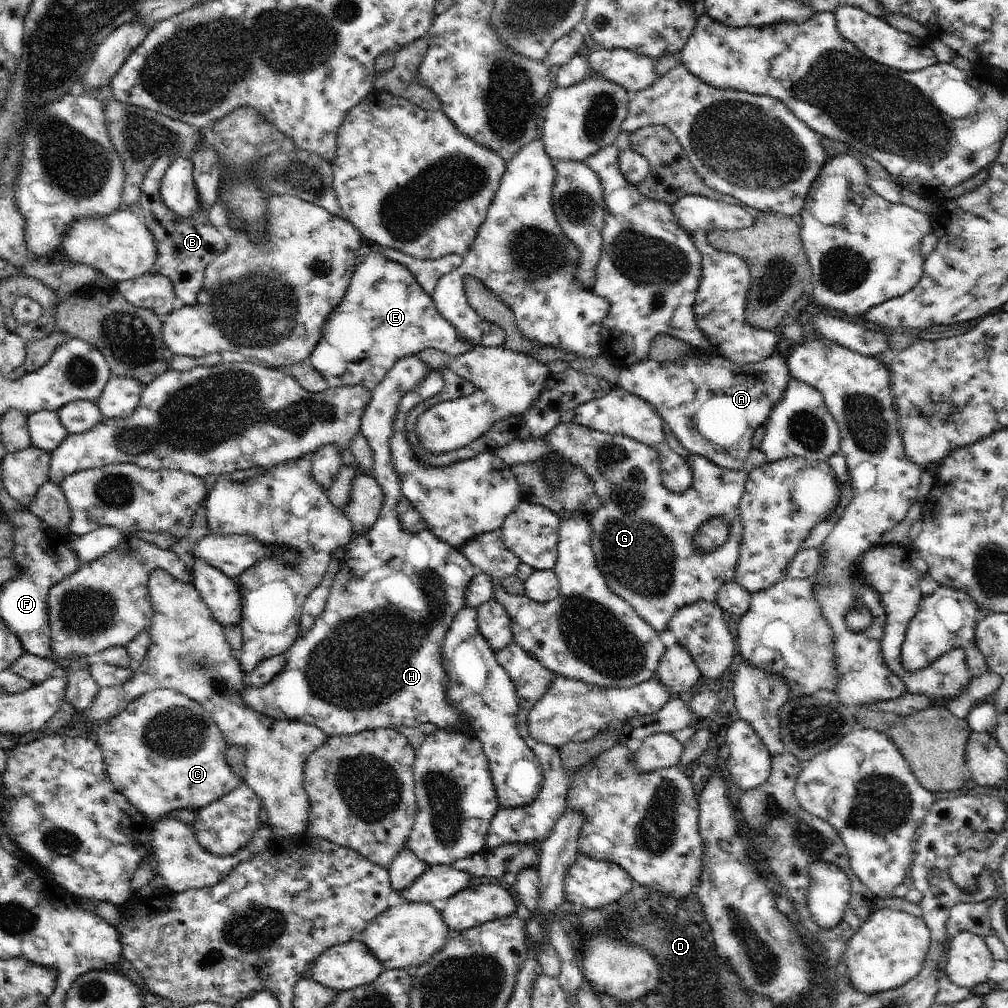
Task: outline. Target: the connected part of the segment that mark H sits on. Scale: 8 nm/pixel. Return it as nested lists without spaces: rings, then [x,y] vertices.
[[[419,355],[408,356],[402,358],[389,372],[386,374],[384,380],[376,386],[373,392],[369,408],[366,410],[361,421],[361,434],[366,437],[372,453],[374,453],[374,465],[372,477],[377,481],[377,484],[382,490],[384,496],[384,503],[380,510],[378,519],[373,528],[363,536],[360,536],[356,541],[352,541],[348,544],[344,558],[342,558],[341,566],[337,576],[332,582],[330,593],[327,599],[326,607],[324,608],[322,615],[315,621],[314,627],[304,636],[300,637],[292,644],[287,652],[282,654],[285,658],[285,668],[276,676],[273,682],[270,682],[267,686],[257,688],[245,687],[242,692],[242,700],[254,710],[254,712],[260,712],[264,716],[270,716],[270,718],[276,718],[276,720],[300,720],[306,722],[306,724],[315,725],[320,728],[322,732],[326,732],[326,736],[353,736],[366,730],[377,730],[378,728],[400,728],[405,726],[406,728],[416,728],[420,724],[432,723],[436,724],[440,729],[456,730],[457,728],[464,727],[469,730],[470,722],[468,718],[460,713],[457,709],[454,709],[447,702],[447,689],[449,688],[449,681],[443,670],[442,665],[442,644],[444,638],[447,636],[447,631],[450,629],[456,614],[465,606],[465,592],[470,585],[470,582],[474,579],[474,576],[483,573],[479,567],[474,567],[458,549],[454,549],[446,542],[439,540],[430,530],[422,530],[418,534],[411,534],[405,532],[400,525],[400,518],[396,508],[403,498],[401,492],[401,481],[393,466],[393,459],[389,444],[389,439],[393,434],[393,423],[395,420],[395,414],[399,412],[399,405],[401,399],[411,391],[417,388],[417,385],[422,384],[425,377],[431,374],[431,369],[426,362],[422,362]]]

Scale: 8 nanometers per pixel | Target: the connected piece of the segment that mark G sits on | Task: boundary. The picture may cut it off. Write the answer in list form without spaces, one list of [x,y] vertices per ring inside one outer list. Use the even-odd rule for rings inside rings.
[[[574,421],[559,423],[545,436],[536,441],[515,441],[495,453],[508,467],[520,464],[538,463],[543,461],[543,476],[550,487],[560,487],[563,478],[563,460],[572,467],[579,467],[592,482],[596,495],[600,498],[601,506],[595,515],[586,518],[593,531],[592,549],[596,563],[611,591],[628,602],[635,612],[654,631],[667,631],[670,620],[683,607],[704,600],[716,603],[718,592],[727,583],[733,581],[740,557],[743,542],[743,527],[740,516],[740,500],[744,495],[747,483],[747,473],[727,470],[718,467],[704,456],[690,457],[689,464],[694,472],[692,485],[684,493],[674,493],[663,484],[661,461],[658,454],[649,445],[634,441],[629,437],[602,433]],[[722,517],[731,525],[730,537],[722,547],[712,553],[702,553],[694,549],[693,535],[707,523],[709,519]]]

